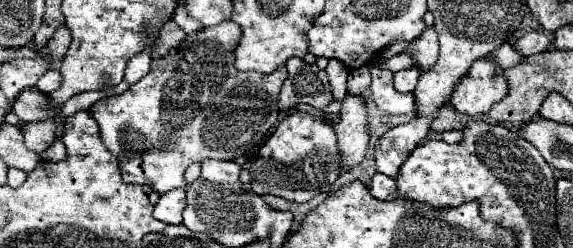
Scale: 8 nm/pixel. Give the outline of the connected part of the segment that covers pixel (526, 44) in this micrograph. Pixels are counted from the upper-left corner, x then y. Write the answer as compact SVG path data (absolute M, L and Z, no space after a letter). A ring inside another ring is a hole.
M531 31L527 35L523 35L521 39L517 39L513 43L513 49L521 55L533 55L533 53L543 53L553 49L553 43L547 39L545 33L541 31Z

